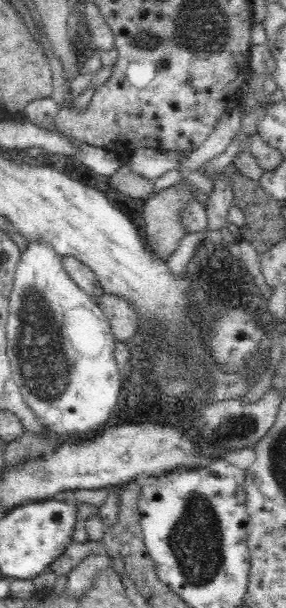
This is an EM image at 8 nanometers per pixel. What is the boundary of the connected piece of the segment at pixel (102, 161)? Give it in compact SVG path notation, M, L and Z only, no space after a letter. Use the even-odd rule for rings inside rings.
M79 143L79 155L77 156L87 168L93 170L100 176L111 177L115 171L127 162L125 157L117 154L117 151L110 148L92 146L87 143Z

